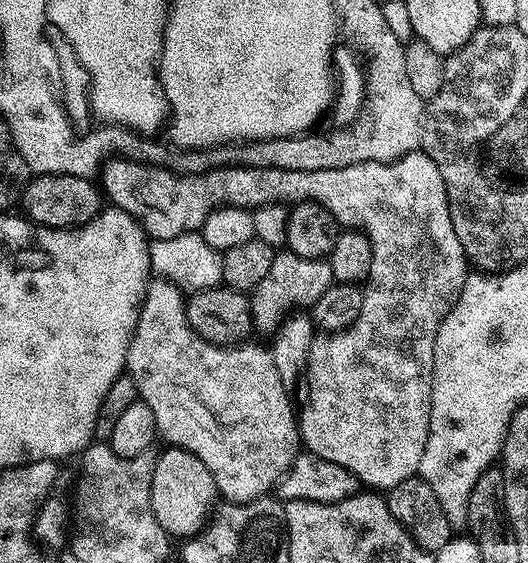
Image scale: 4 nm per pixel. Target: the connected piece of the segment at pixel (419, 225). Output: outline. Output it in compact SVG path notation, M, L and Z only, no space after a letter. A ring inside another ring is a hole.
M423 150L408 152L405 156L400 156L397 160L388 162L362 162L361 164L351 164L345 168L323 168L322 170L278 170L270 166L254 166L243 164L233 168L215 168L206 174L190 174L189 176L179 176L170 170L166 170L158 164L139 164L133 160L123 158L113 158L107 161L102 170L104 184L102 192L108 196L113 205L121 208L126 214L130 214L144 227L145 234L152 240L162 238L178 238L178 234L187 232L199 232L201 226L210 218L210 214L219 208L261 208L271 204L282 204L291 206L301 204L309 200L318 202L334 214L334 218L339 222L341 229L355 230L363 232L364 237L370 242L372 257L370 258L370 274L363 285L364 297L362 298L362 314L350 327L343 332L331 334L320 334L312 341L310 358L308 359L308 370L306 373L306 385L308 384L308 402L306 408L299 411L298 423L300 426L300 439L303 447L307 451L314 453L320 458L326 458L330 462L338 462L340 466L346 466L355 473L357 481L366 485L372 490L387 490L398 486L398 482L406 482L406 478L417 475L422 462L422 450L426 450L426 438L430 434L430 402L432 401L432 367L434 366L434 342L438 338L438 326L450 314L454 302L458 302L458 294L462 294L462 286L470 274L468 259L464 256L462 242L458 242L458 234L454 234L454 222L450 222L450 206L446 198L446 186L442 182L442 174L438 174L438 166L430 162L430 158Z

